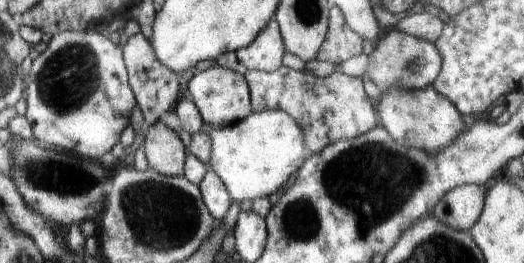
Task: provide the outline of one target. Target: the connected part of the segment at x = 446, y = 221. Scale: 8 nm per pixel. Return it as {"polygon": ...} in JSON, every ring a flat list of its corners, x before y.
{"polygon":[[465,184,457,186,444,195,434,208,434,215,444,226,469,231,482,214,486,186]]}

